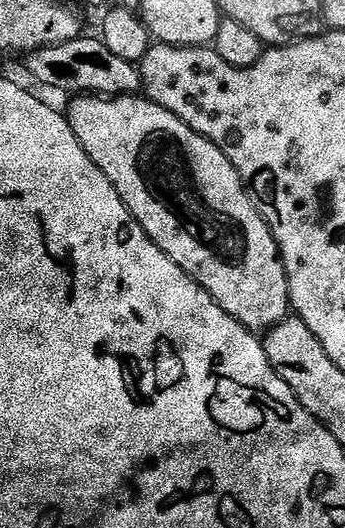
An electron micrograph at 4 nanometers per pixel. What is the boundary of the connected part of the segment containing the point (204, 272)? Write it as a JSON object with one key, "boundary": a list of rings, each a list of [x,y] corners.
{"boundary":[[[78,95],[73,98],[68,112],[68,120],[72,131],[80,139],[84,151],[100,167],[100,171],[112,183],[114,190],[120,195],[120,199],[128,207],[128,211],[138,220],[139,227],[150,236],[151,241],[162,250],[166,256],[172,258],[185,273],[189,273],[219,305],[229,317],[235,317],[245,329],[251,331],[269,331],[281,321],[287,320],[291,312],[290,288],[286,278],[286,268],[282,266],[282,259],[278,255],[278,244],[274,241],[272,231],[268,223],[263,219],[261,211],[255,205],[253,197],[250,196],[242,176],[232,167],[232,163],[208,138],[202,137],[194,129],[190,129],[172,111],[160,107],[154,101],[143,99],[138,95],[127,95],[125,97],[99,97],[97,95]]]}

